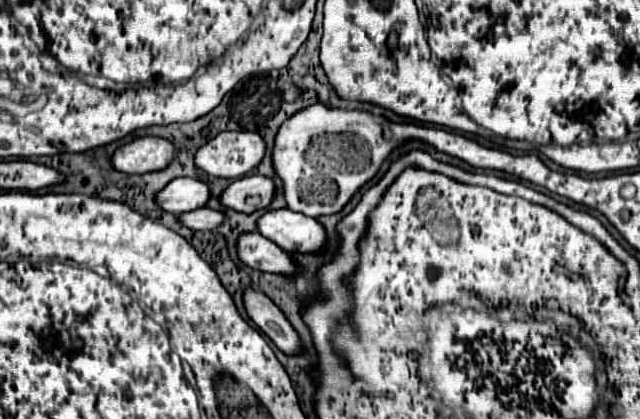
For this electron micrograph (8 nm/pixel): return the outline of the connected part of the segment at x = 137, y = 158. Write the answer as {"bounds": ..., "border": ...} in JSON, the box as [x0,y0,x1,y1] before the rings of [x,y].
{"bounds":[110,137,176,175],"border":[[[138,137],[126,145],[120,145],[110,157],[110,165],[116,171],[134,175],[164,169],[174,157],[176,149],[162,137]]]}

